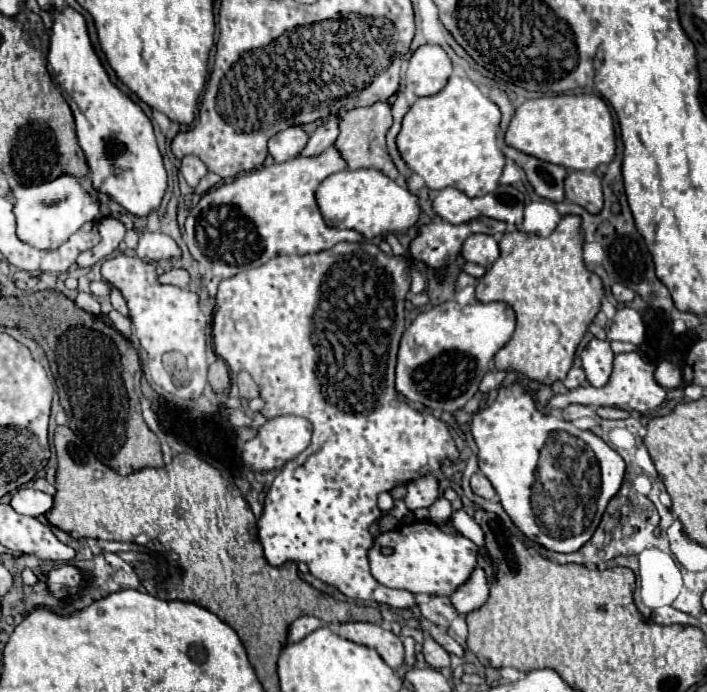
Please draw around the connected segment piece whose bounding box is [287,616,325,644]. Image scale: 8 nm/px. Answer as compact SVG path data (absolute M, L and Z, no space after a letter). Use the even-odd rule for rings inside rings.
M301 616L301 618L297 618L297 620L291 624L287 642L289 642L289 644L291 644L291 642L299 642L299 640L303 640L307 634L311 634L313 630L317 630L317 628L321 628L321 626L325 626L325 624L323 624L319 618L315 618L315 616Z

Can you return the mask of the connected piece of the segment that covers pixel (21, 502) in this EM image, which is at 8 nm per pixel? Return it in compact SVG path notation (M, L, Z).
M19 488L11 498L11 508L19 514L27 516L41 516L53 506L53 496L33 490L33 488Z

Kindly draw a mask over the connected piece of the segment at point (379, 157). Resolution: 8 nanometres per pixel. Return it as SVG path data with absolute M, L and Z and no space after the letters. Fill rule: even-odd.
M377 102L373 106L365 106L365 108L353 108L345 114L341 114L339 118L339 136L335 140L335 148L339 150L341 158L347 162L349 170L359 170L359 168L375 168L379 172L383 172L385 176L389 176L391 180L399 182L399 172L393 166L387 146L385 146L385 134L389 132L393 124L391 118L391 106L387 102Z

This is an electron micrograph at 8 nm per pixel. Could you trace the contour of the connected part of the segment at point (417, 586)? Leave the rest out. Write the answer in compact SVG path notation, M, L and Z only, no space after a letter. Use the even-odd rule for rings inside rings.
M421 520L381 534L371 546L367 558L371 576L387 588L407 590L411 594L451 596L463 582L467 582L471 570L475 570L477 546L457 532L449 534L443 532L435 522ZM381 546L393 546L393 554L383 556Z

